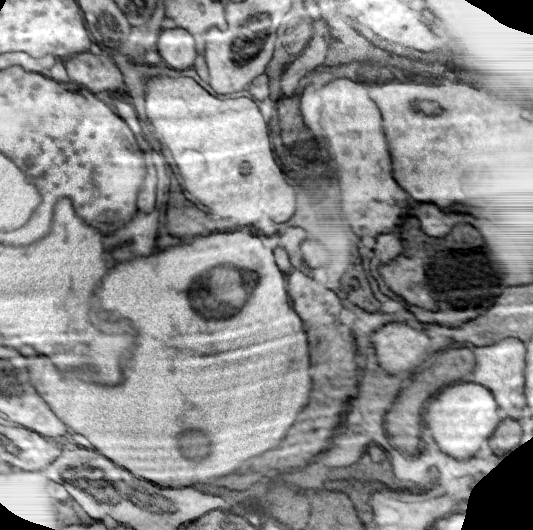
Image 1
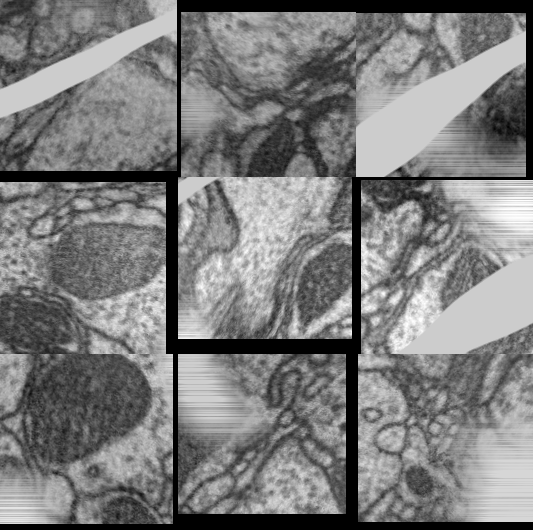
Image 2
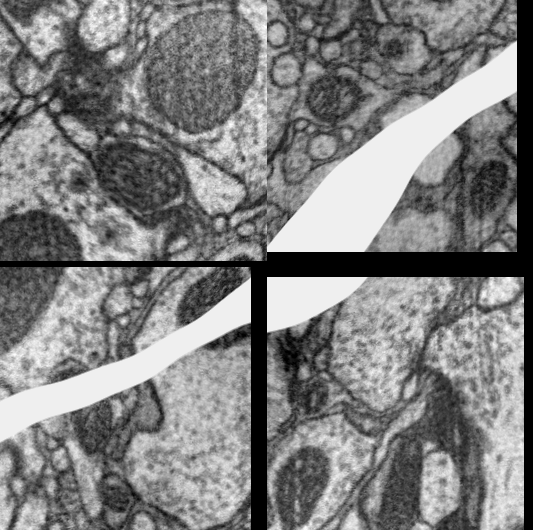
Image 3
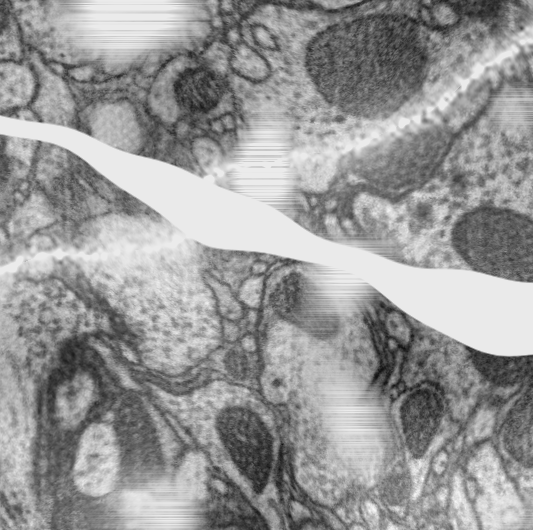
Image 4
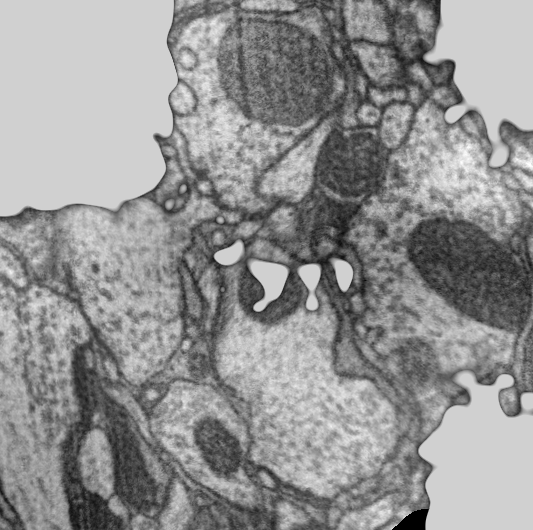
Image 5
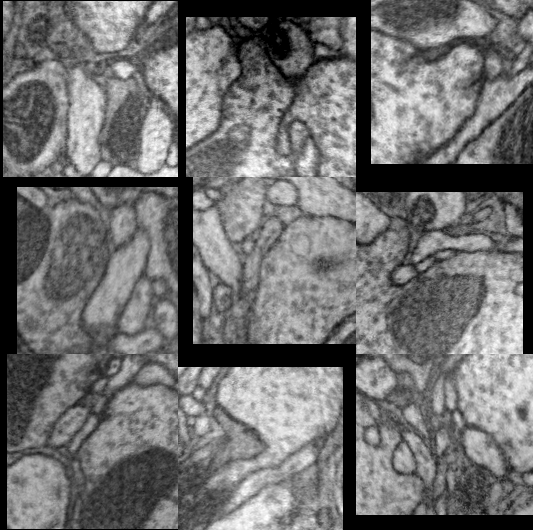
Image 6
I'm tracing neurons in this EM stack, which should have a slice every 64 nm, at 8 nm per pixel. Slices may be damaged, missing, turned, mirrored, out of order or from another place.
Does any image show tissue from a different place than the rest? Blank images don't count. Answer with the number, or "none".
1

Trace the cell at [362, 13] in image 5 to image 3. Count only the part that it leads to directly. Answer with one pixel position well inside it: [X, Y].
[104, 25]

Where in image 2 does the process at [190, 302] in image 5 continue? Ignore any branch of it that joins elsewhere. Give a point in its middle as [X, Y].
[25, 137]

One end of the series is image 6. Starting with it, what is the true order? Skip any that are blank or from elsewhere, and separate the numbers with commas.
6, 2, 4, 3, 5

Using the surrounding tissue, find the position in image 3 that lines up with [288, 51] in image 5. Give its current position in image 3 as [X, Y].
[188, 46]

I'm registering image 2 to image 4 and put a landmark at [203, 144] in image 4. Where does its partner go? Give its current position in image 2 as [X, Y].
[85, 15]

